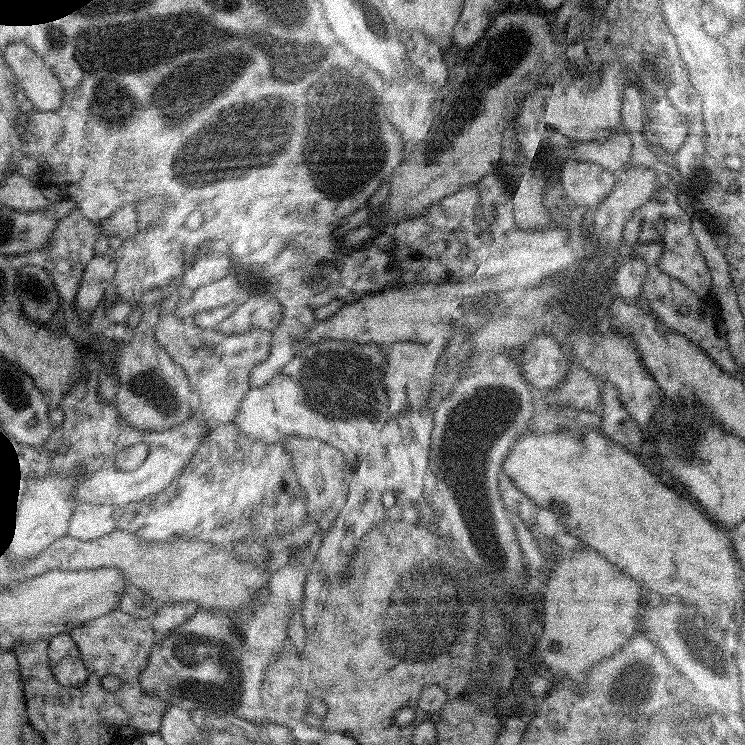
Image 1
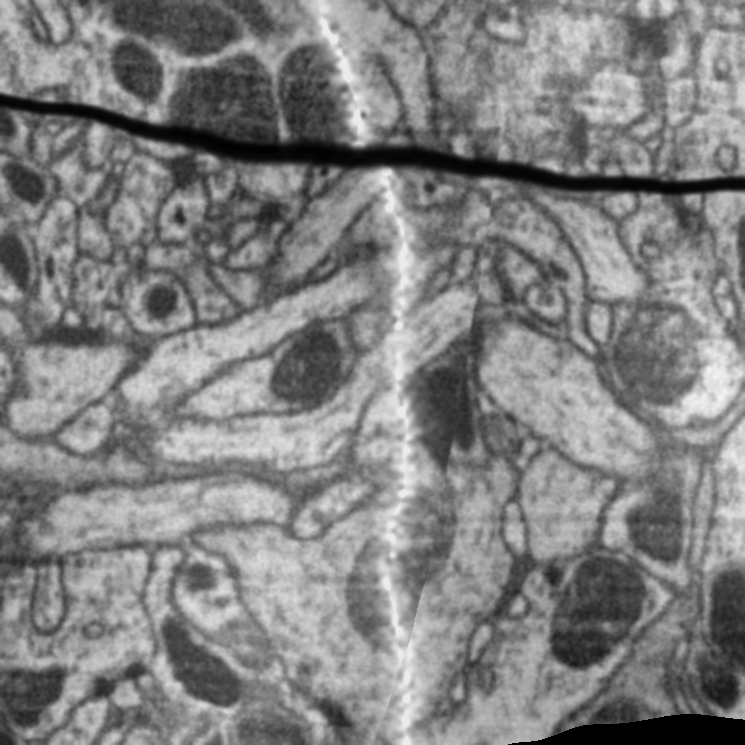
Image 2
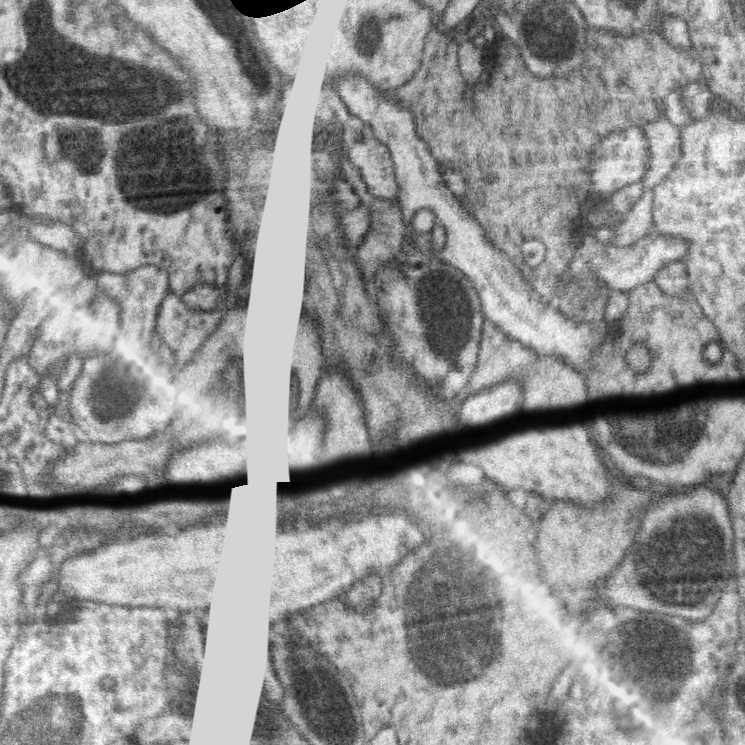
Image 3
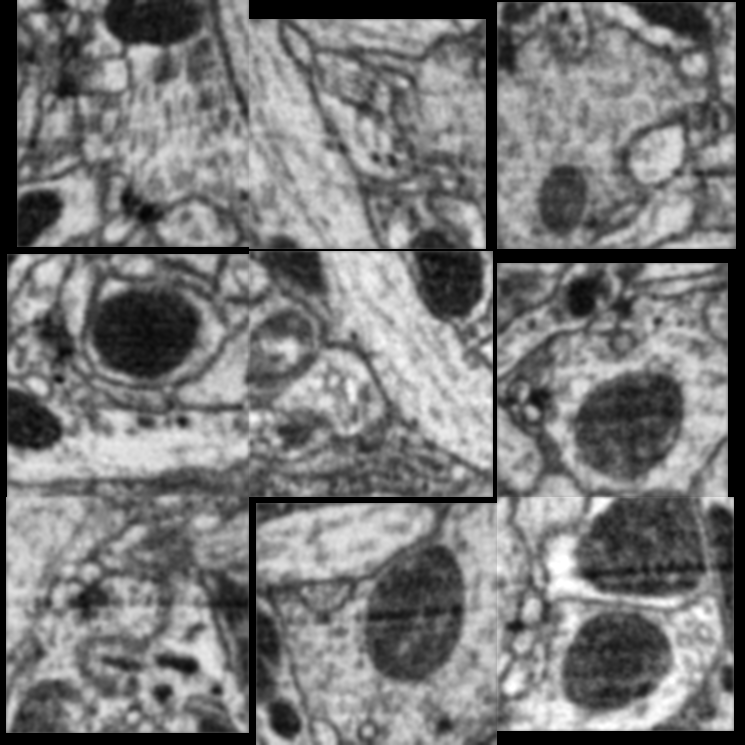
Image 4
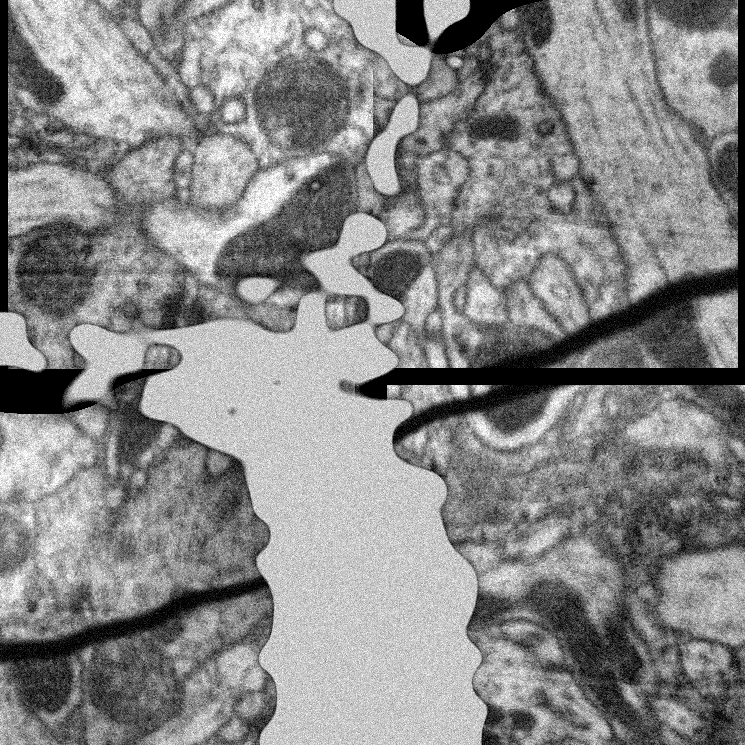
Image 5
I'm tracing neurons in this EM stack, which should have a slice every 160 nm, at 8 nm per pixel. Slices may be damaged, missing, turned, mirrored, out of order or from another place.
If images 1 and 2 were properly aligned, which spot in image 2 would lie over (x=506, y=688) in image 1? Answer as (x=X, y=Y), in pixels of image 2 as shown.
(x=473, y=613)

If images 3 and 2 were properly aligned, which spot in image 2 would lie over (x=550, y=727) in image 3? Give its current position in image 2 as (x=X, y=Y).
(x=487, y=643)

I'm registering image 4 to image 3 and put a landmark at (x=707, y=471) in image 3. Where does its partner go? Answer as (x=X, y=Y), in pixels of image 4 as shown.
(x=669, y=491)

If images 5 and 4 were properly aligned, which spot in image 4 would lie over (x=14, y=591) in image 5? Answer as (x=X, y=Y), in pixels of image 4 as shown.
(x=379, y=141)

